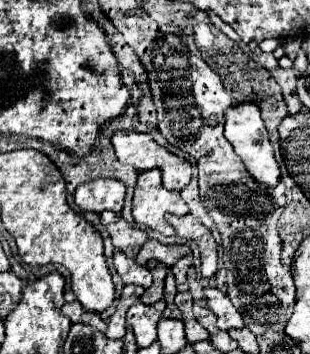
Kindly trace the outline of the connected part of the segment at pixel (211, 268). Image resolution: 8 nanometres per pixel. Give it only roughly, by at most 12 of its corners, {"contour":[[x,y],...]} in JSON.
{"contour":[[167,215],[177,235],[199,245],[201,275],[217,271],[211,231],[193,215]]}

